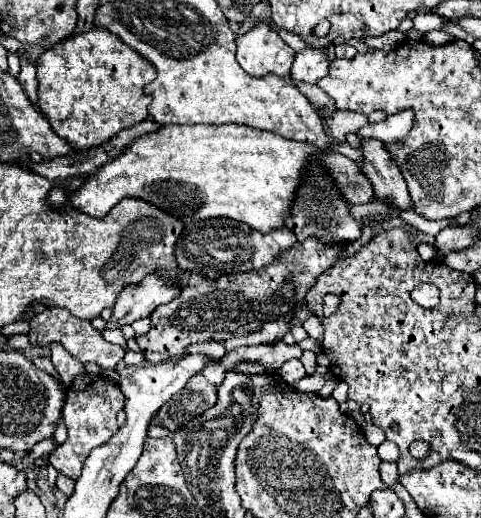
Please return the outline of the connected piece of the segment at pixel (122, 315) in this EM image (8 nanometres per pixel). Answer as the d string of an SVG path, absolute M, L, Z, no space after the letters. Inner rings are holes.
M151 273L139 285L125 287L125 291L119 293L113 315L105 327L121 329L123 325L131 325L137 319L149 317L159 305L169 303L177 293L179 285L175 281L167 281L165 277Z

